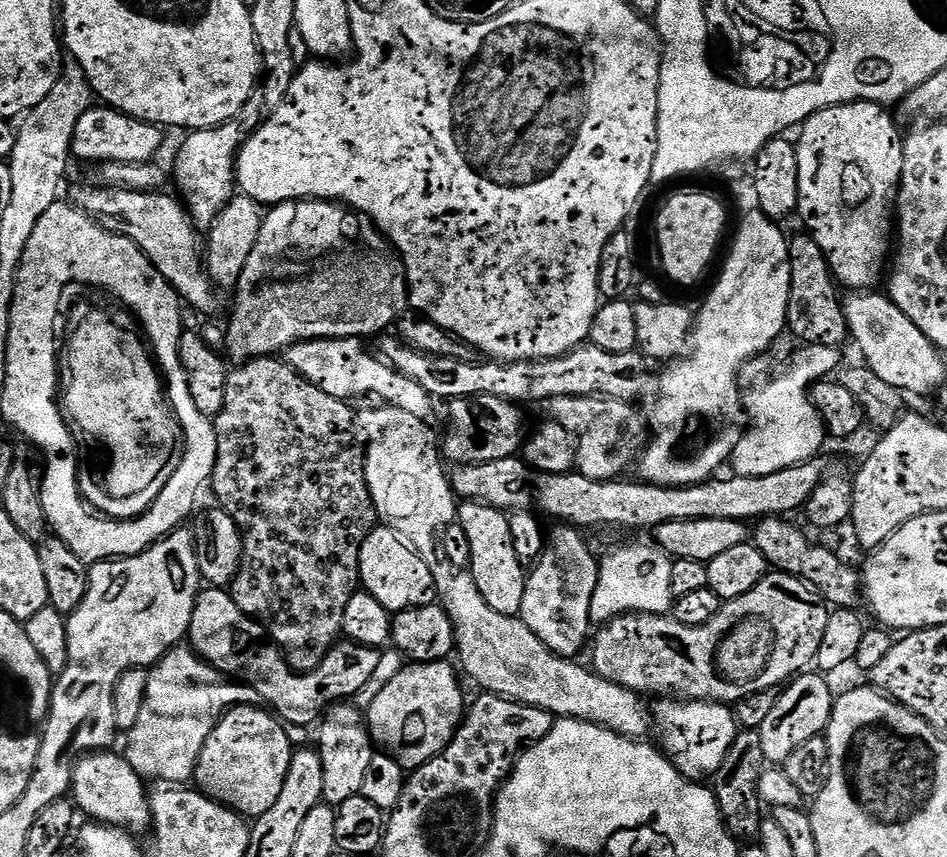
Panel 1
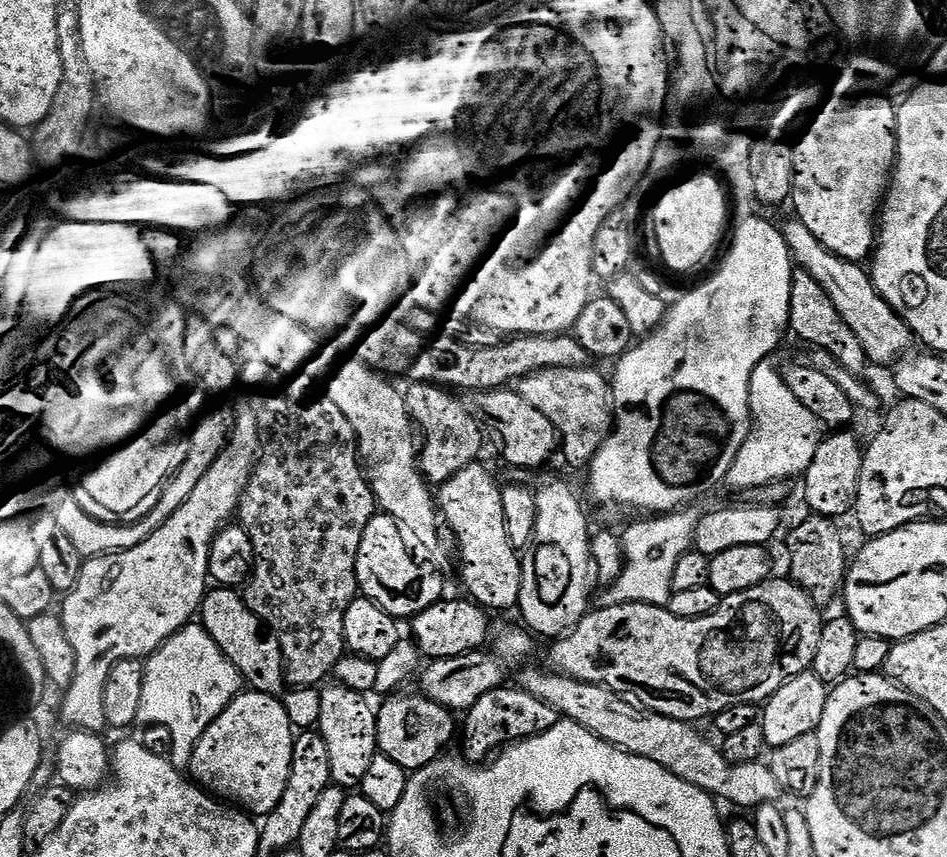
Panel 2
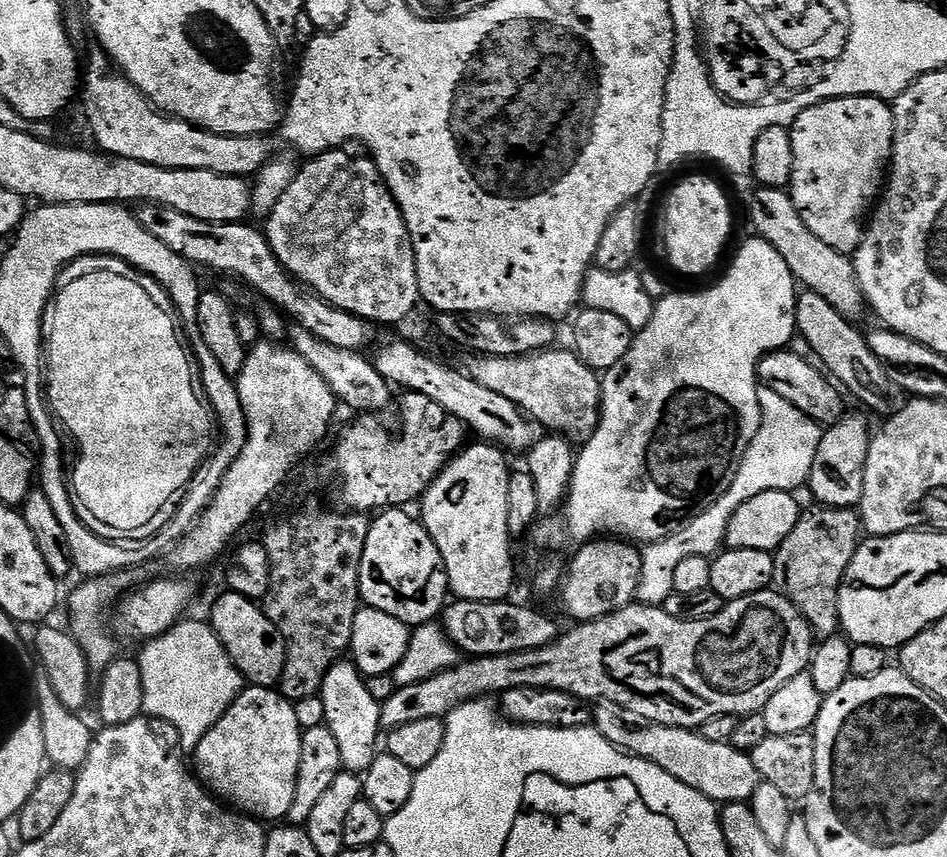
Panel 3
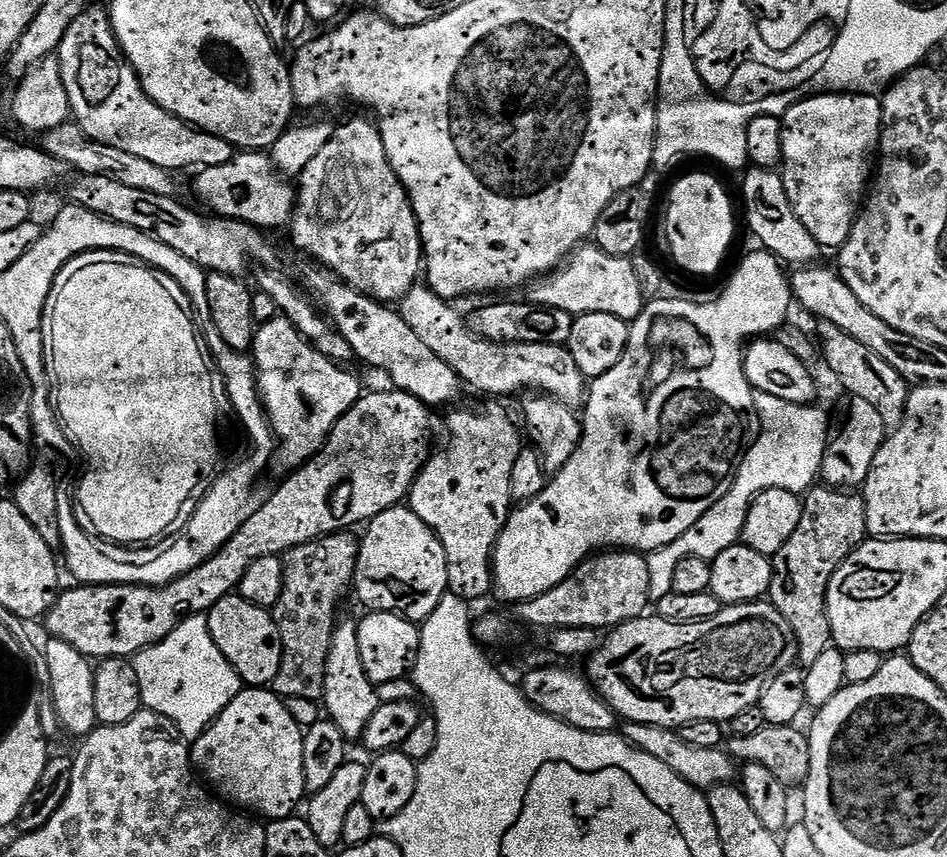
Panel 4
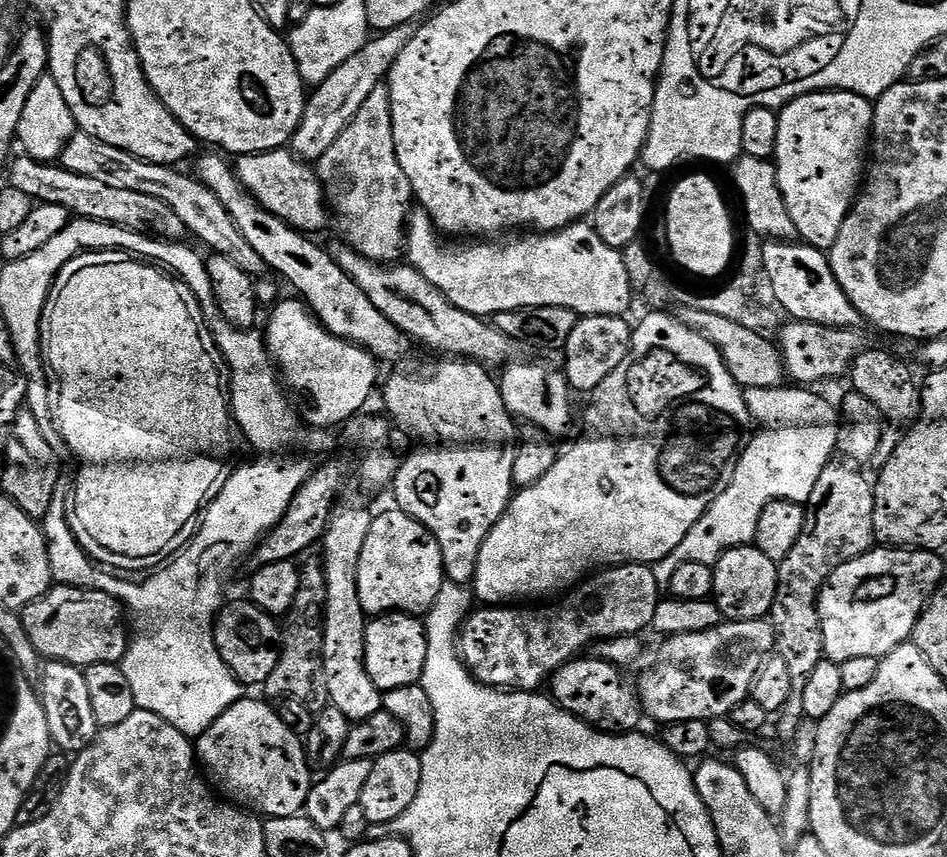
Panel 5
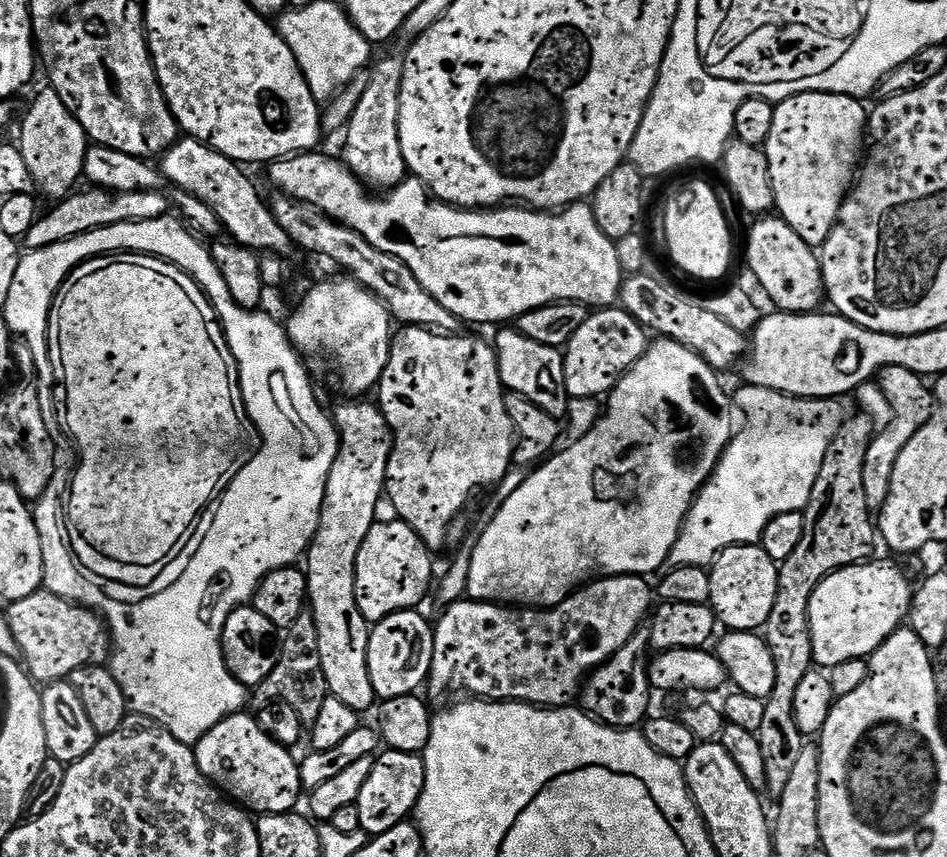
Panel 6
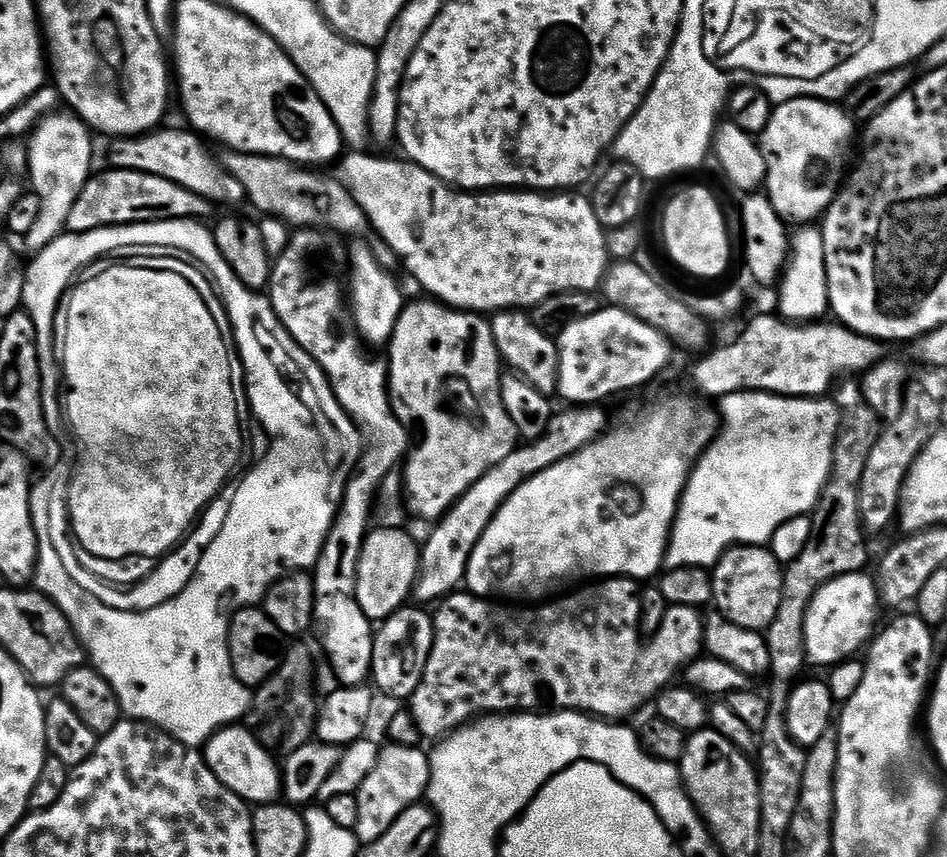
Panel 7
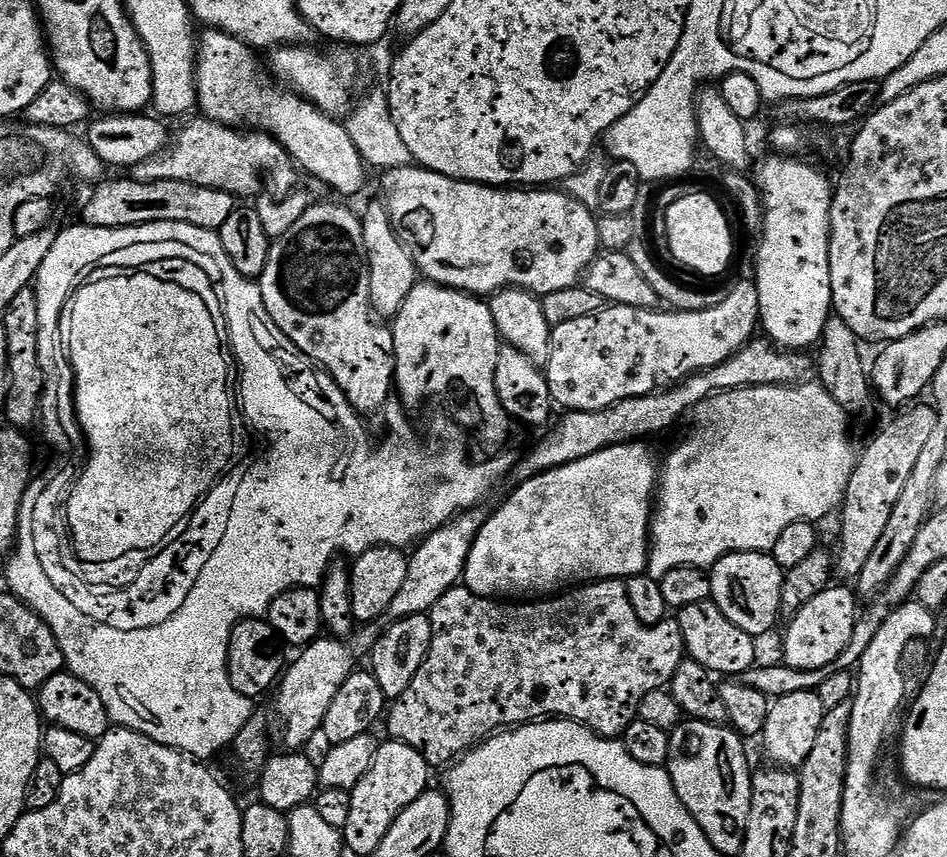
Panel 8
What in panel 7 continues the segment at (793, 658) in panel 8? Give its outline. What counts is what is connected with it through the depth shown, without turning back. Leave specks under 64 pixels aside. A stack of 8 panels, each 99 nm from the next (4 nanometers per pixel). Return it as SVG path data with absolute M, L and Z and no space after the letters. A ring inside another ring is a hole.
M855 572L826 582L826 586L822 586L818 594L814 594L814 602L810 602L810 610L806 614L804 645L808 664L835 666L843 660L853 659L859 653L856 651L860 647L863 649L873 639L880 612L882 613L880 593L877 592L876 581L871 575Z

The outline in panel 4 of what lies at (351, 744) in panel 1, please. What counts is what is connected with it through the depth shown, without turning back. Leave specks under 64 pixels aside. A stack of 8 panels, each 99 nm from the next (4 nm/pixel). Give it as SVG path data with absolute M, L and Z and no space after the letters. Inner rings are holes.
M341 619L336 625L334 642L330 646L330 658L326 662L326 678L324 679L324 699L322 708L327 719L342 730L345 741L359 741L366 730L366 722L374 715L380 705L380 693L377 685L370 682L366 670L362 666L362 654L358 654L357 621Z

